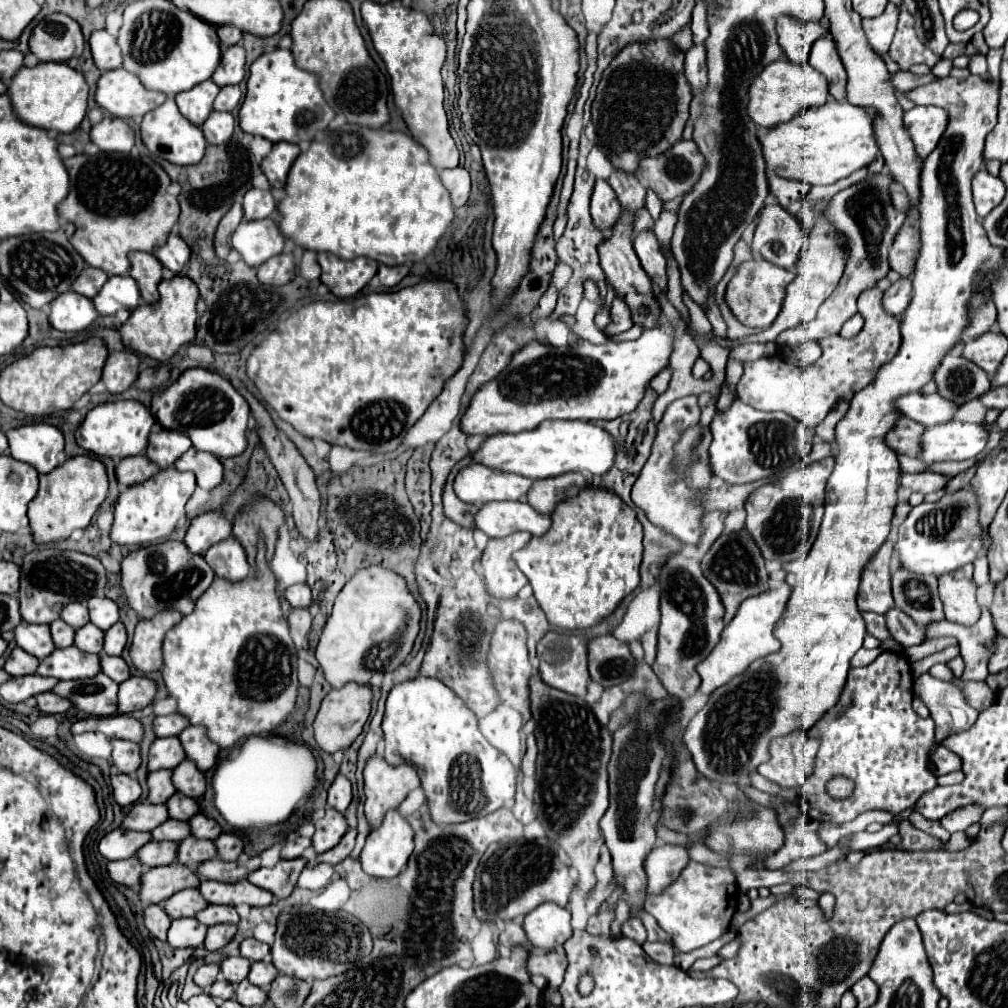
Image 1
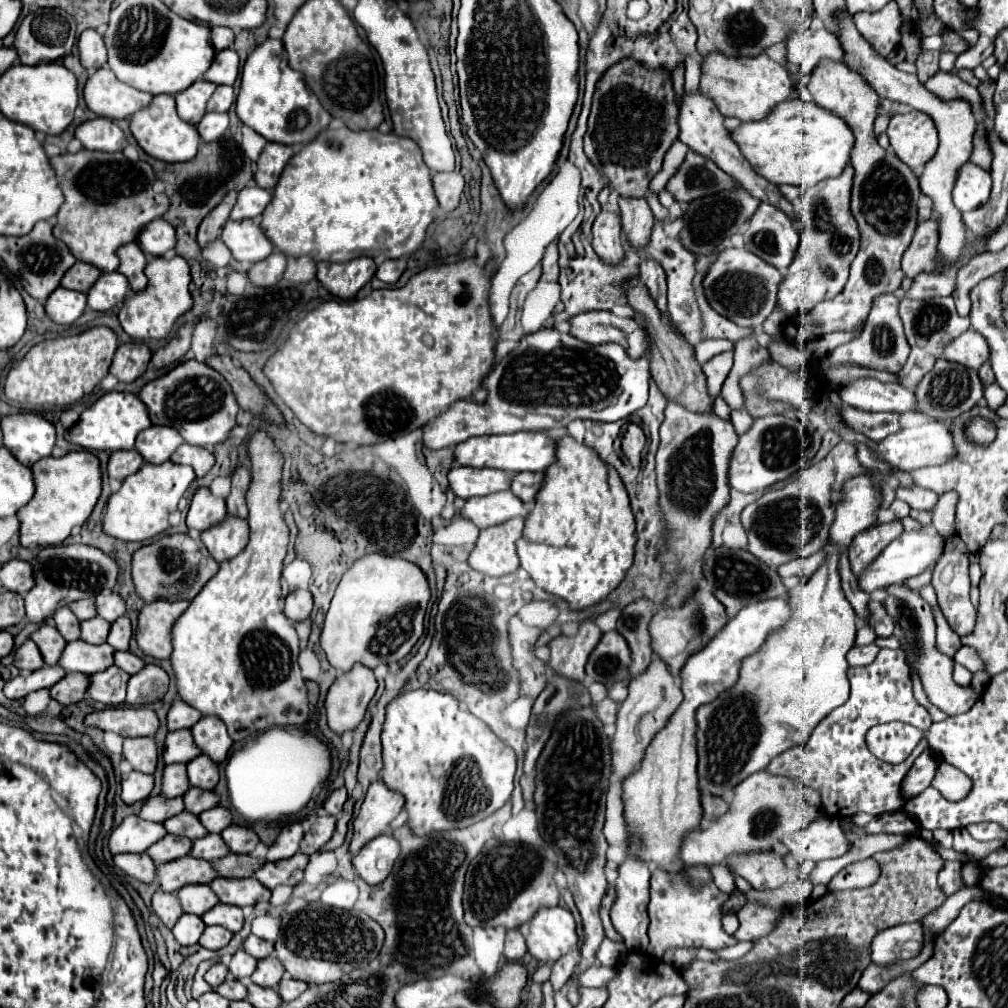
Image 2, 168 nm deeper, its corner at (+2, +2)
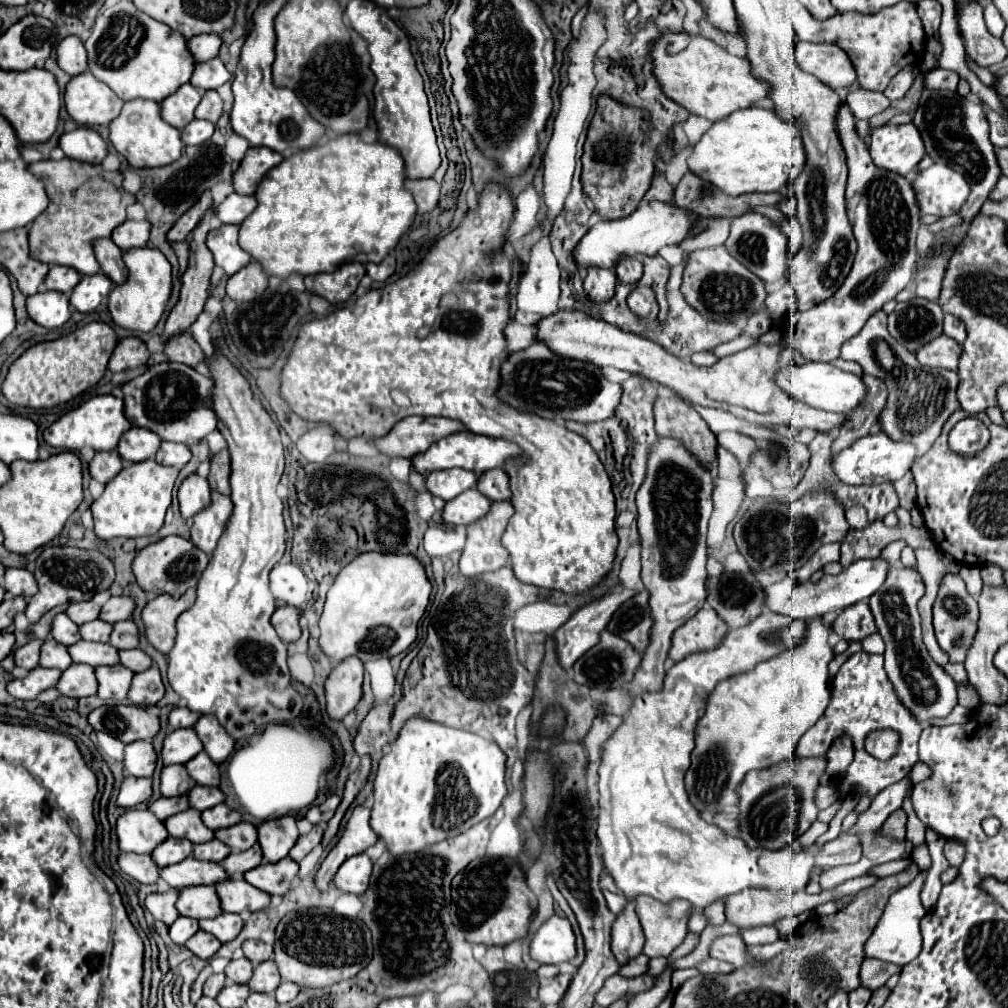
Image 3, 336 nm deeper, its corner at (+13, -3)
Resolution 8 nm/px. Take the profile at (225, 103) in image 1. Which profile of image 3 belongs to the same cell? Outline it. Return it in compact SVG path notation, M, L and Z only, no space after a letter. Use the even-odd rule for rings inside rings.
M207 90L195 110L195 118L203 118L203 120L209 120L215 124L221 116L221 108L223 108L221 96L215 90Z

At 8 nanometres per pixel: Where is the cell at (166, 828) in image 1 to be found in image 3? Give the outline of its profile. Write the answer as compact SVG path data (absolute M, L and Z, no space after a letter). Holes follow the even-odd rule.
M185 810L165 820L165 828L173 838L187 838L193 844L209 842L213 838L213 830L209 830L201 822L201 814L197 810Z

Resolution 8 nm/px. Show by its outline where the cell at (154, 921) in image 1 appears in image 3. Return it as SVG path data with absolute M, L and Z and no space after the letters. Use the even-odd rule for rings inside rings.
M167 890L167 892L155 892L145 898L145 908L153 914L155 920L161 920L163 924L171 926L179 912L175 910L175 900L177 900L179 890Z

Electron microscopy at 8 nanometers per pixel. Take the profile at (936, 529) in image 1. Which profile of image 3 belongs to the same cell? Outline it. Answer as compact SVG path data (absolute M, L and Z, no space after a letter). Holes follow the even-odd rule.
M879 556L879 558L871 558L871 560L857 560L849 568L845 568L841 574L823 576L815 584L813 582L799 584L799 582L791 580L791 576L785 576L783 580L765 588L765 594L767 594L765 606L773 612L791 616L793 620L807 620L813 616L823 616L827 612L833 612L835 608L847 608L865 598L871 598L885 584L887 572L889 572L889 562Z

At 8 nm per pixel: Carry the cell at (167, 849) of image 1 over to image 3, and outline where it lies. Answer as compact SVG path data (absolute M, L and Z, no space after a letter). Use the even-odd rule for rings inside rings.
M167 838L165 842L161 842L153 852L151 852L151 858L155 860L155 864L159 868L163 866L171 866L171 864L177 864L181 860L185 860L187 856L191 856L193 852L193 844L185 838Z

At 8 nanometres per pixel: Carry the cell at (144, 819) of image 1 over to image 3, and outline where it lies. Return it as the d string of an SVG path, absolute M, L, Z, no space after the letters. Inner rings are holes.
M175 796L175 798L159 798L159 800L151 802L147 808L149 808L149 812L153 812L159 820L167 820L169 816L187 810L189 806L187 806L187 802L185 802L185 796Z

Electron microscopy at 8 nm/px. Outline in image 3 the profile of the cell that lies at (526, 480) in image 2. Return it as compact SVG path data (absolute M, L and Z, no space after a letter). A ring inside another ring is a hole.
M487 470L479 478L481 478L481 486L477 486L477 488L481 494L489 496L493 502L511 500L509 474L505 470Z

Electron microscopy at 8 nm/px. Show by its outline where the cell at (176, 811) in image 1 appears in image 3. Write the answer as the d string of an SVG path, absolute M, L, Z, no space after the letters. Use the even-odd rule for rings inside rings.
M195 786L193 790L189 790L187 798L189 798L189 808L195 808L199 812L203 812L211 806L217 806L225 800L225 796L219 788L207 788L207 786Z

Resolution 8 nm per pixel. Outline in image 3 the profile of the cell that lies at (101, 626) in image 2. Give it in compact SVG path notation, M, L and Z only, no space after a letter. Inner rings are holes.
M99 620L85 622L85 624L79 626L79 634L81 634L81 638L83 638L83 640L89 640L89 642L107 642L111 630L113 630L111 624L107 624L107 622L99 622Z

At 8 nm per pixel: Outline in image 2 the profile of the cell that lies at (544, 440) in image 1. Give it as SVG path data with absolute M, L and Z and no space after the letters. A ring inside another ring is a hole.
M520 431L512 435L498 435L498 437L470 437L468 441L456 445L454 461L458 465L468 467L494 467L504 471L544 471L550 463L554 463L556 443L544 431Z

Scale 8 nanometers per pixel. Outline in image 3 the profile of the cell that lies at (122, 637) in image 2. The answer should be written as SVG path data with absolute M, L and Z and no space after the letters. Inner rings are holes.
M121 620L117 624L113 624L113 632L109 638L109 644L115 646L117 650L129 650L129 648L137 648L139 644L139 632L133 620Z

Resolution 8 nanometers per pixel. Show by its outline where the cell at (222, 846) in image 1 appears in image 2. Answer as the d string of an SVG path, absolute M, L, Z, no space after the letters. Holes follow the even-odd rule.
M230 825L220 835L232 853L250 853L260 843L260 837L250 827L242 827L242 825Z

